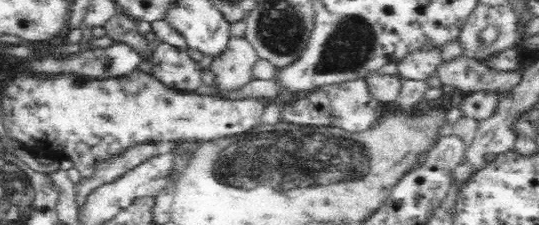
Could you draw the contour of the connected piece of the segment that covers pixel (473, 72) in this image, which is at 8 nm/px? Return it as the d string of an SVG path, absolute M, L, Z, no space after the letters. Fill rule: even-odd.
M465 57L443 62L436 74L447 89L499 93L519 83L521 72L491 69L488 65Z

